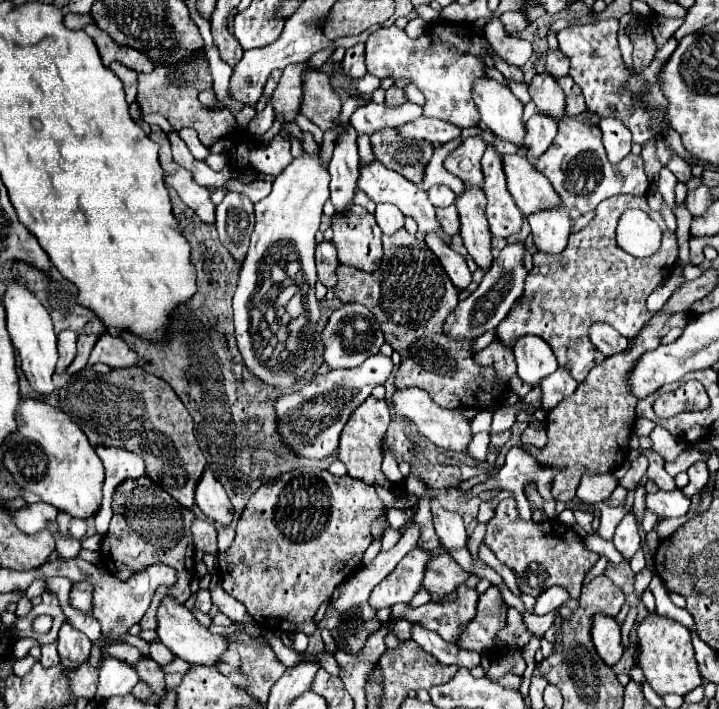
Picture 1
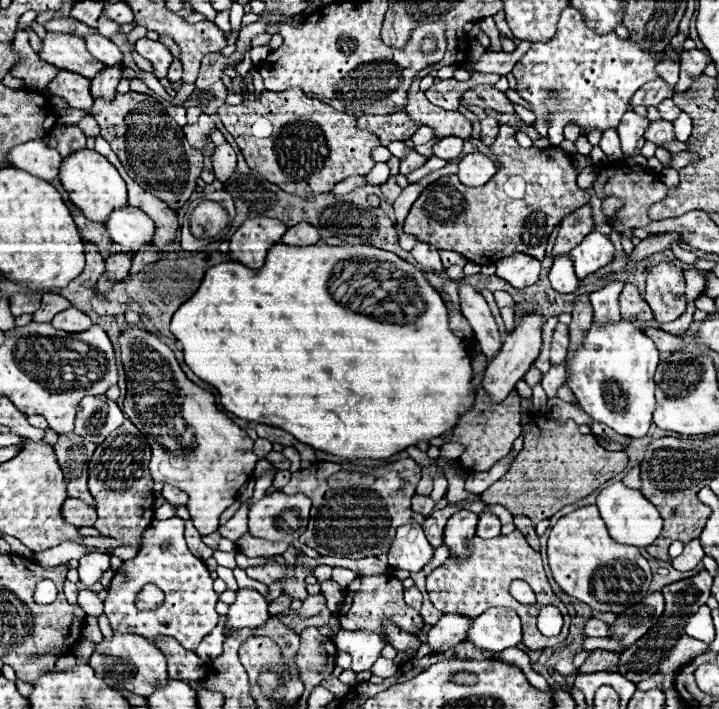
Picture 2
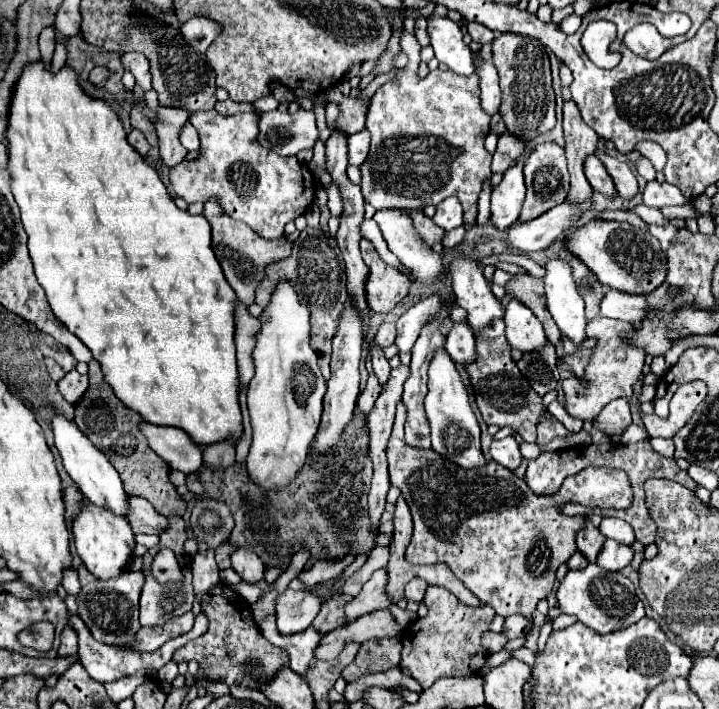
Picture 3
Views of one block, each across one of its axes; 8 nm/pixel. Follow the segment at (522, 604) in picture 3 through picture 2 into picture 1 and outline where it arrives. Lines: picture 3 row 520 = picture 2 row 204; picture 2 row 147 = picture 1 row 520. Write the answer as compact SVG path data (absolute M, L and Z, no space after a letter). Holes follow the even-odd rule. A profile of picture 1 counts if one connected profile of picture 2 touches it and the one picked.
M506 498L498 504L494 518L488 522L484 544L488 544L488 548L496 554L496 558L516 574L520 592L532 596L538 596L550 586L558 584L568 590L572 600L578 600L586 572L600 558L598 554L586 550L582 538L576 536L560 520L548 520L544 524L536 524L532 520L522 522L518 518L514 498Z

